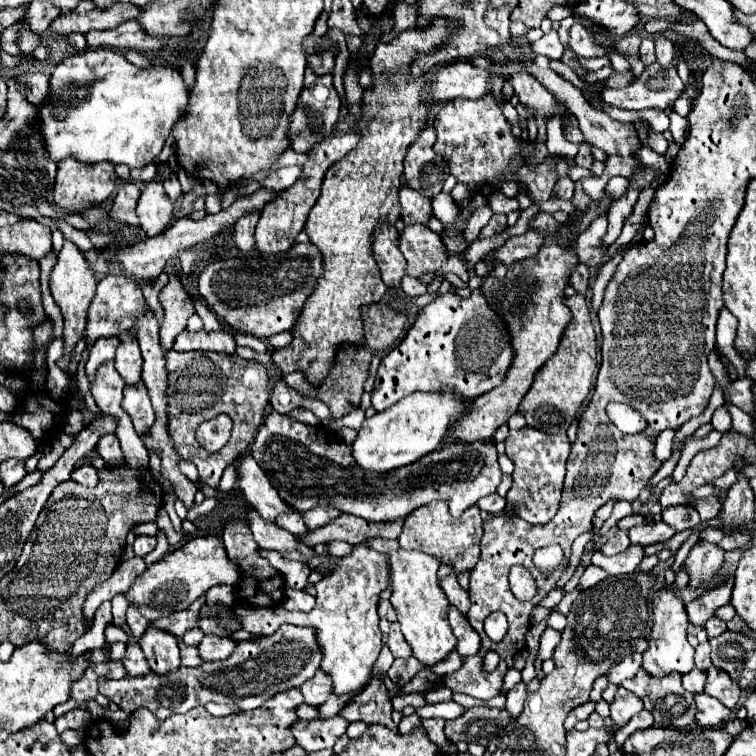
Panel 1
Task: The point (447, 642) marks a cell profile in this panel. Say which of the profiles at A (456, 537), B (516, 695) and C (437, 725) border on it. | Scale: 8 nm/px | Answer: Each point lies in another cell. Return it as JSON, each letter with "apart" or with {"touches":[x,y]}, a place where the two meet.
{"A":{"touches":[422,552]},"B":"apart","C":"apart"}

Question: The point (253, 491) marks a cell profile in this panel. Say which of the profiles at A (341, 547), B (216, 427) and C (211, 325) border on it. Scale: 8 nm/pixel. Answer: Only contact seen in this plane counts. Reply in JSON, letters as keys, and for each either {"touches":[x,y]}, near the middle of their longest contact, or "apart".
{"A":"apart","B":"apart","C":"apart"}

